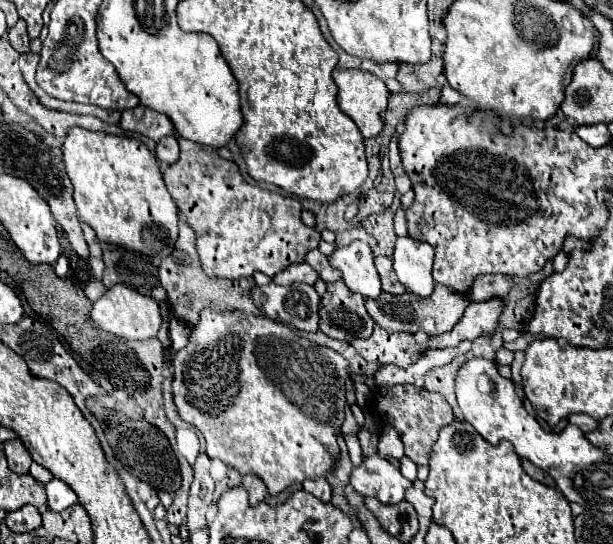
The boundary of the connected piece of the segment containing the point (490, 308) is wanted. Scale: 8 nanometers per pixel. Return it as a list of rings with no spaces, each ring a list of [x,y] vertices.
[[[490,299],[490,301],[470,301],[464,315],[460,317],[460,321],[456,323],[456,327],[448,333],[442,335],[434,335],[428,341],[426,349],[444,349],[444,347],[456,347],[462,339],[478,339],[480,335],[492,333],[498,325],[498,317],[502,311],[504,303],[498,299]]]

